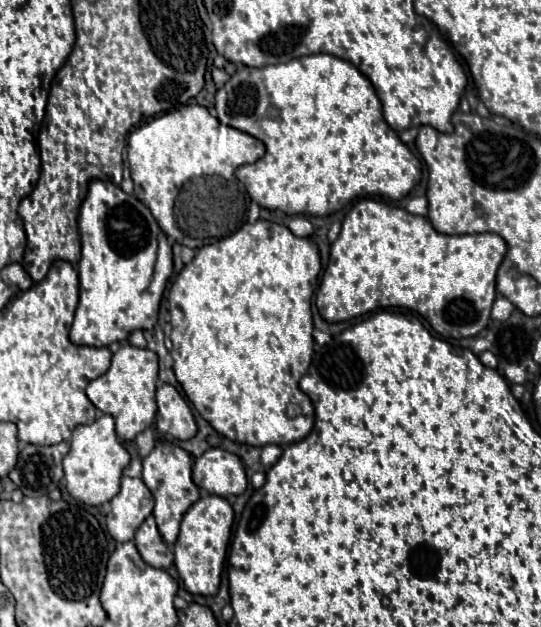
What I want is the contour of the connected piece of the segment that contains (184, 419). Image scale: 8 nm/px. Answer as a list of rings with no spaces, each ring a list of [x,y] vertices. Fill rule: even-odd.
[[[162,383],[156,391],[156,403],[158,403],[158,415],[156,415],[156,427],[164,435],[172,435],[178,441],[192,439],[198,431],[194,415],[184,401],[184,397],[168,383]]]

